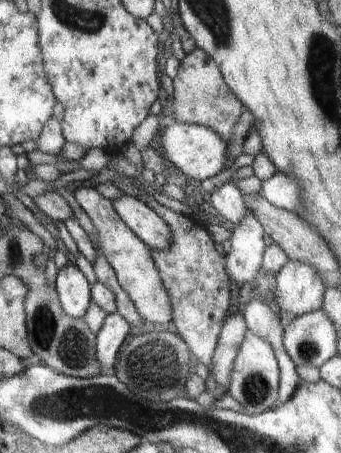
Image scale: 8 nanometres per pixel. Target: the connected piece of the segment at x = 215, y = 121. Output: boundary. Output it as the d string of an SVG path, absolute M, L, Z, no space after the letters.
M199 47L186 54L180 62L177 75L173 81L173 96L170 100L171 110L177 123L193 123L213 129L219 138L227 144L231 138L236 123L245 110L242 102L225 84L219 67L204 50Z

